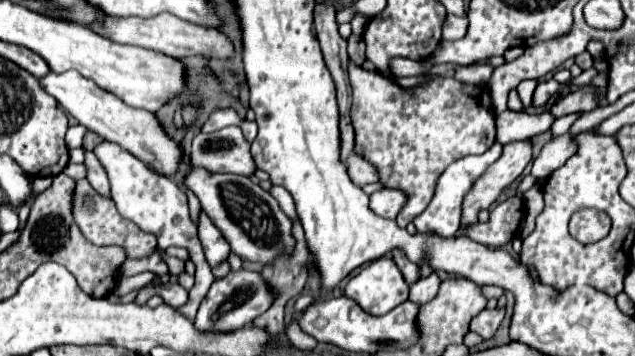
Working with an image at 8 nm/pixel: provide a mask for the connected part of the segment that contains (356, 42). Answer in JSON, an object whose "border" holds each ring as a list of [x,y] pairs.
{"border":[[[352,35],[348,39],[348,57],[350,57],[350,61],[354,61],[358,65],[364,63],[366,55],[364,55],[364,41],[360,35]]]}

